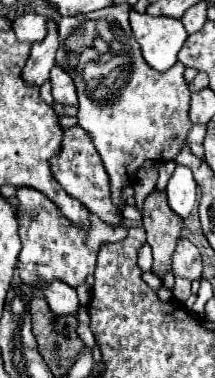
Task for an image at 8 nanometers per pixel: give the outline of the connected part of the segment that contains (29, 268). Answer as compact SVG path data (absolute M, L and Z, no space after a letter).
M20 187L16 191L20 207L16 209L18 221L18 235L22 241L22 251L18 255L18 273L22 283L30 287L38 287L40 281L62 281L70 287L78 287L84 283L88 273L94 273L96 257L102 245L122 241L126 237L126 227L110 227L104 221L98 221L95 215L90 216L90 227L82 229L70 223L62 211L42 193Z

